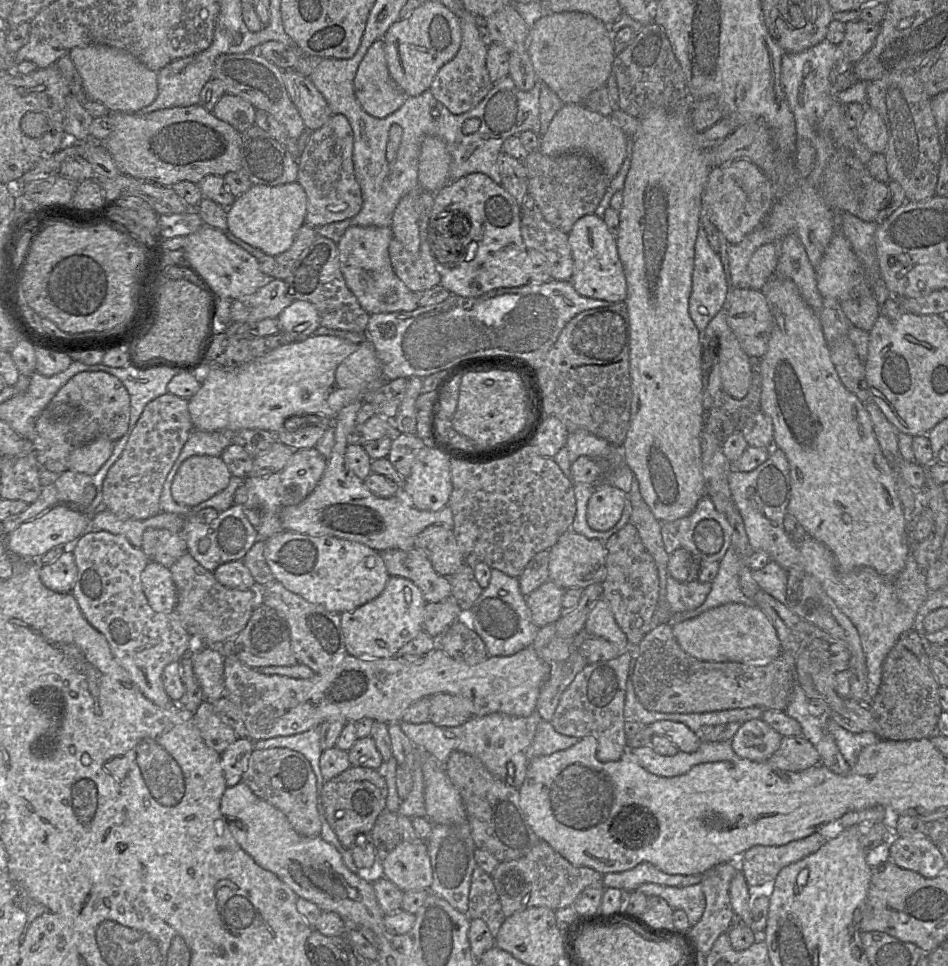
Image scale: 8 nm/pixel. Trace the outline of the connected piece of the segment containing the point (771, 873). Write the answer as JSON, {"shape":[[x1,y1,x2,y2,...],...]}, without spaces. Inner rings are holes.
{"shape":[[830,827,780,846,755,845,740,856,738,869,750,887,773,883,782,868,816,852,827,839,836,836,829,832]]}

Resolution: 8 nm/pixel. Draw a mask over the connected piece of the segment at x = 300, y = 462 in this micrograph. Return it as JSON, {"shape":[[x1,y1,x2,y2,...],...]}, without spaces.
{"shape":[[316,448,298,449,279,472,268,476,248,476,244,479,247,500,243,504,243,511,259,538,266,540,284,531,280,520,280,511,284,507,301,503,313,491,325,468,326,459]]}

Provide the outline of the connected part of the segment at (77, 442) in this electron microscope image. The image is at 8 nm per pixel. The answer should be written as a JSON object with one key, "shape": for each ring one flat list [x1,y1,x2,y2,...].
{"shape":[[103,371,77,373,55,394,35,421,32,441,41,468,61,474,68,470,70,453,93,440,119,440,127,431,130,419,130,396,123,383]]}

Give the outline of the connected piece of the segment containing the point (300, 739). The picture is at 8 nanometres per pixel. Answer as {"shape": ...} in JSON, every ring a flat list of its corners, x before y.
{"shape":[[319,727,295,735,253,741,253,750,269,748,288,748,300,752,311,764,316,779,322,779,321,787,323,787,325,780,322,777,319,764,322,753,319,743]]}

